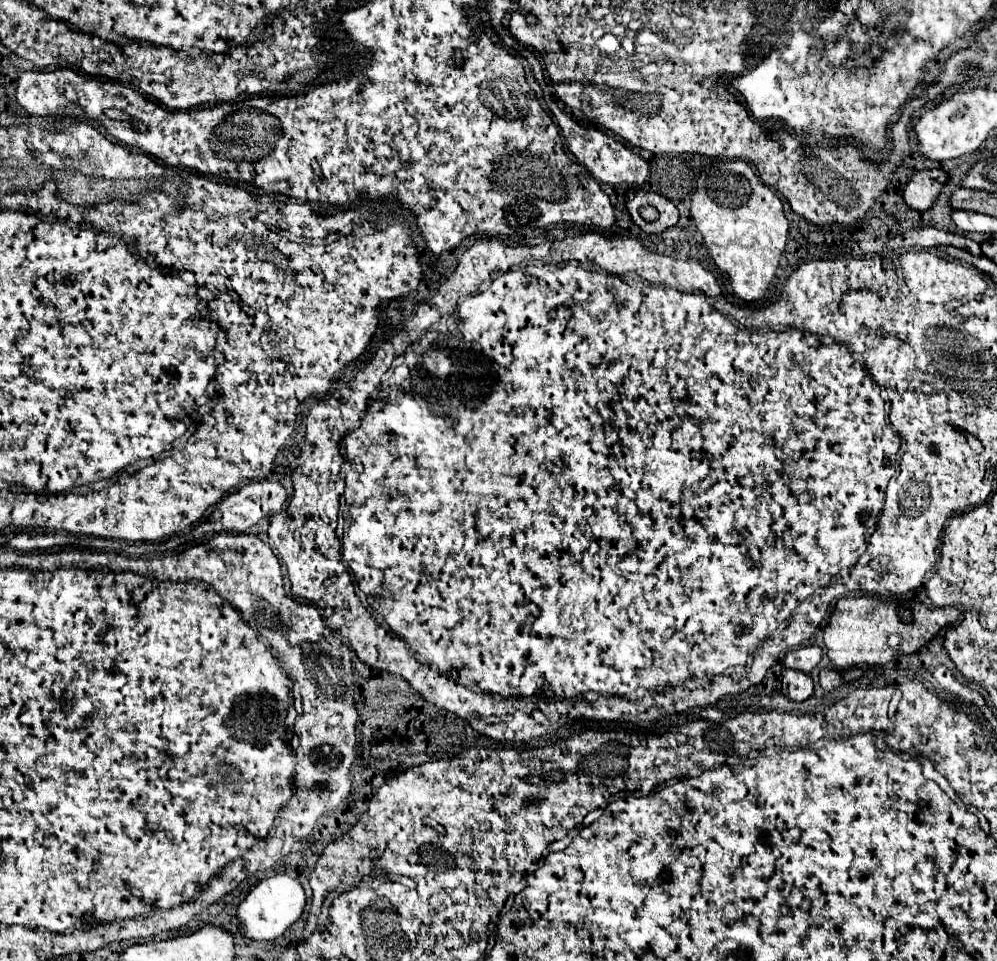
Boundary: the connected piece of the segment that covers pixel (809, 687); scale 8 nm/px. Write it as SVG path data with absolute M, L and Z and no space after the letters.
M784 669L782 671L782 693L796 703L806 701L814 691L814 683L810 675L804 675L802 671Z

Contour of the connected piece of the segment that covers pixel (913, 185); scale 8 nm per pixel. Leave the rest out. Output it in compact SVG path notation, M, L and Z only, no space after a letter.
M930 169L930 171L918 171L912 181L904 187L904 201L908 207L916 211L926 211L934 205L938 195L942 193L944 185L938 181L940 175L944 175L944 169Z

